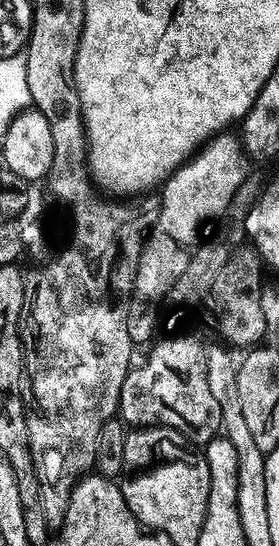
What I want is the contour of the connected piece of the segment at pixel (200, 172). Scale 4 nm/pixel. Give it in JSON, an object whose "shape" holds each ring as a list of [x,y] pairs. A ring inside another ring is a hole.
{"shape":[[[223,132],[203,145],[186,163],[165,180],[161,191],[162,202],[158,218],[159,229],[185,246],[195,245],[204,224],[213,223],[228,208],[231,195],[249,177],[249,159],[239,135]],[[198,238],[198,239],[197,239]],[[193,243],[193,244],[192,244]],[[192,244],[192,245],[191,245]]]}

